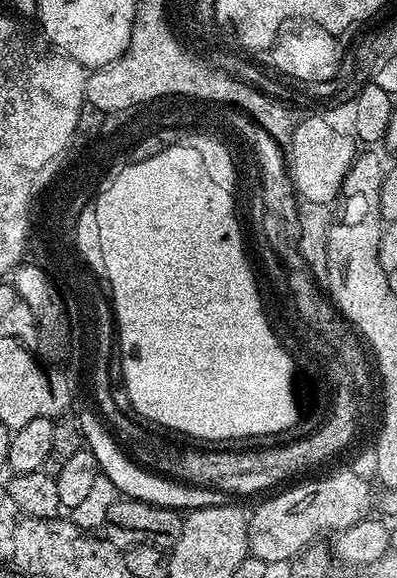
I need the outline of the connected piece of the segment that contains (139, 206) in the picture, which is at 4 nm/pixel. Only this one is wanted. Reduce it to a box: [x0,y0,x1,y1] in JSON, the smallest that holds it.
[93,150,301,444]

